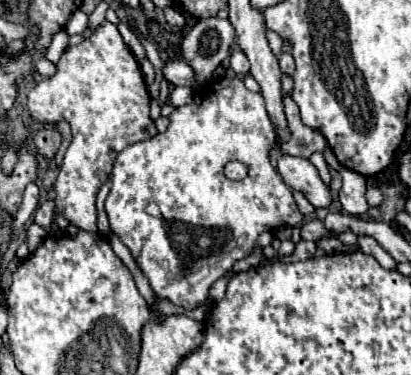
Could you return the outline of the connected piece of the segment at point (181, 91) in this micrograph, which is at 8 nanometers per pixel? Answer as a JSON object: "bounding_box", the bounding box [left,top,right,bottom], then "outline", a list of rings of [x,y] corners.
{"bounding_box":[170,87,194,107],"outline":[[[174,87],[172,93],[170,93],[170,103],[174,107],[180,107],[180,105],[186,105],[192,101],[192,95],[194,91],[190,87]]]}

